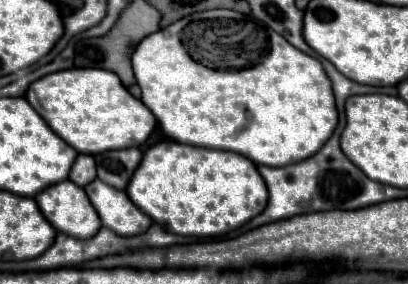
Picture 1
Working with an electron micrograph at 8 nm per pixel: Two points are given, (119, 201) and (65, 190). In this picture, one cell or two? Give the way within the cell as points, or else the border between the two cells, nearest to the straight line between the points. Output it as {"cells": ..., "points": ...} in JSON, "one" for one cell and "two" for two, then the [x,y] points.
{"cells":"two","points":[[84,188],[86,195],[90,198],[90,201],[94,206],[94,209],[97,210],[103,226]]}

